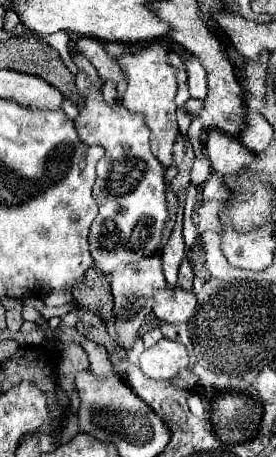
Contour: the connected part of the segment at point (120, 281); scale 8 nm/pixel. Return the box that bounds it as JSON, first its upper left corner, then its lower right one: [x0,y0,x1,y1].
[111,255,167,351]

